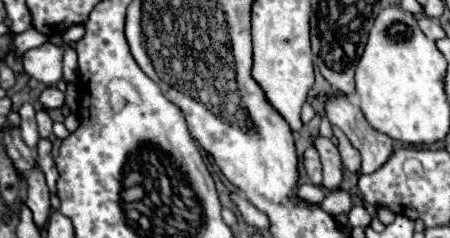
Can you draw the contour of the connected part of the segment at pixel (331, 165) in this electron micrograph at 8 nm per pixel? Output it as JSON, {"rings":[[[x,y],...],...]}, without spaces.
{"rings":[[[318,136],[314,140],[314,146],[316,146],[322,166],[324,166],[324,182],[322,182],[324,192],[328,192],[328,194],[338,192],[342,178],[344,178],[344,166],[342,166],[342,158],[340,158],[338,148],[324,136]]]}

